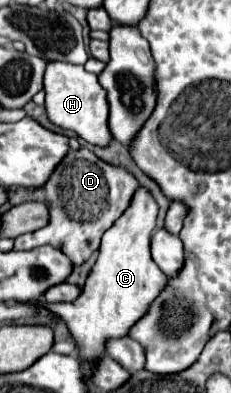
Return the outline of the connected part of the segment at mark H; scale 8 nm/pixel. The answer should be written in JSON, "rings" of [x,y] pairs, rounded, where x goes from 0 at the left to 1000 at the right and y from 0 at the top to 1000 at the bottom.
{"rings":[[[203,155],[195,196],[186,196],[186,226],[195,226],[195,277],[221,313],[273,328],[325,333],[342,349],[403,369],[472,369],[481,338],[463,323],[472,298],[472,267],[455,252],[455,226],[429,216],[429,201],[411,186],[368,181],[359,165],[316,165],[281,155]]]}

